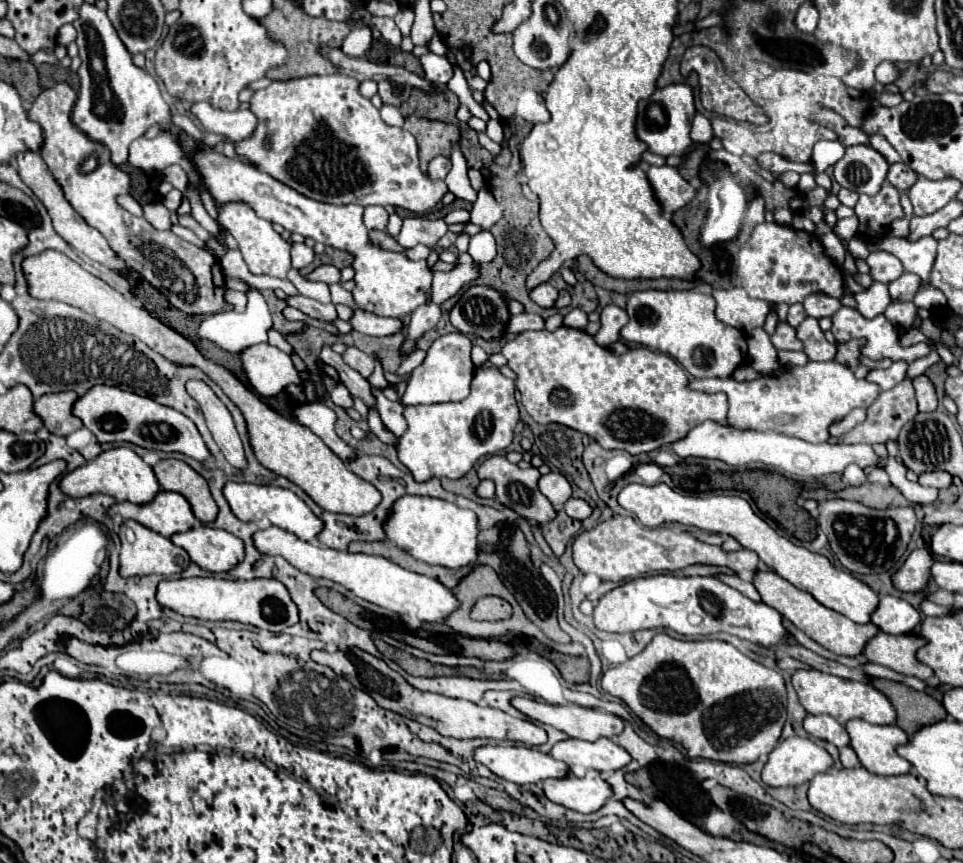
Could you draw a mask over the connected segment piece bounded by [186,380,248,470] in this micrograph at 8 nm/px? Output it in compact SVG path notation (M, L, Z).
M188 380L186 382L186 390L190 392L190 396L194 396L194 400L198 400L198 404L202 406L206 424L216 440L216 444L220 446L222 454L226 456L226 460L238 468L238 470L246 470L248 460L244 454L244 446L242 440L238 436L238 430L234 426L232 414L228 412L226 404L214 394L214 390L202 382L202 380Z

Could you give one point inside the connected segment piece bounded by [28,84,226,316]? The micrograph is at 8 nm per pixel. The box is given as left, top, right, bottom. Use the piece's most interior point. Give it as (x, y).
(190, 277)

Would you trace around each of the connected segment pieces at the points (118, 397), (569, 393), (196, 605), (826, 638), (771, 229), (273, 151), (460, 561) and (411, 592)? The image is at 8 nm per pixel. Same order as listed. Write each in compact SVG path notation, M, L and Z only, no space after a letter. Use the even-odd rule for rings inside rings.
M94 386L88 394L84 394L74 404L74 416L78 416L88 430L94 432L98 442L130 442L136 446L144 446L150 450L162 452L182 452L200 462L210 458L210 450L206 448L196 424L184 416L182 412L162 406L152 398L138 396L128 390L120 390L116 386Z
M560 326L558 330L554 332L548 332L548 330L540 330L540 332L522 332L518 336L514 336L512 340L508 340L502 348L502 354L508 358L508 366L518 374L518 380L516 380L516 388L520 390L520 402L524 404L524 408L528 410L528 414L538 422L538 424L562 424L562 426L568 426L572 430L578 430L582 434L588 434L590 438L594 438L602 448L616 448L616 450L626 450L630 452L632 456L638 456L638 454L648 454L652 450L658 450L662 446L670 446L678 440L682 440L694 426L706 422L706 420L712 420L716 424L722 424L722 426L728 426L728 400L724 394L704 394L704 392L696 392L692 390L688 384L690 384L690 378L688 378L688 372L670 356L662 354L662 352L656 352L656 350L650 350L650 348L630 348L628 352L616 356L612 354L606 346L600 346L594 342L594 338L590 334L586 334L584 330L576 330L576 328L566 328L566 326Z
M213 576L164 580L158 584L156 600L160 606L184 616L194 616L200 620L236 620L270 632L274 632L276 624L292 626L298 622L298 606L292 602L288 588L274 578L233 580Z
M768 570L758 572L754 576L754 586L766 604L770 604L772 608L778 608L778 612L782 612L782 616L786 616L798 630L802 630L814 642L822 644L824 648L828 648L836 654L850 656L850 658L860 656L864 652L864 646L868 644L868 640L878 634L878 628L874 624L862 624L860 626L860 624L852 622L850 618L842 616L840 612L834 612L834 610L822 606L818 600L814 600L814 596L810 596L804 590L798 590L788 580L778 576L776 572L768 572Z
M776 222L754 226L752 236L738 252L738 276L750 298L774 304L796 304L814 292L822 292L832 298L844 296L844 274L832 258L824 254L822 242L810 232Z
M328 74L328 76L306 76L302 80L284 80L284 82L272 82L268 88L264 90L258 90L252 100L250 100L250 110L258 116L258 128L254 132L254 136L250 140L242 140L236 144L236 152L242 154L242 156L248 156L258 170L274 176L276 180L282 180L282 184L288 184L290 188L302 192L304 196L310 196L314 200L320 200L320 202L330 202L330 204L362 204L362 206L398 206L398 208L404 208L404 210L410 210L410 212L416 212L416 214L424 214L428 212L430 208L434 208L442 196L448 192L446 188L446 182L444 180L430 180L428 176L422 174L420 170L420 164L418 164L418 144L414 140L414 136L410 136L410 132L406 132L404 128L396 128L396 126L388 126L382 118L380 118L380 112L378 108L372 106L372 102L368 98L364 98L360 92L358 92L358 86L360 82L352 76L346 76L346 74Z
M402 496L384 526L390 540L416 560L446 568L464 568L478 560L478 516L452 502L424 496Z
M276 526L256 532L254 544L260 552L266 552L272 556L284 556L298 570L302 570L310 576L334 580L334 582L346 586L358 598L364 598L376 606L388 608L398 614L416 614L420 622L444 622L452 612L456 612L460 608L458 598L440 580L410 572L382 556L350 554L350 552L342 552L342 550L332 550L332 548L316 544L316 542L304 542L296 534L292 534L284 528L276 528Z

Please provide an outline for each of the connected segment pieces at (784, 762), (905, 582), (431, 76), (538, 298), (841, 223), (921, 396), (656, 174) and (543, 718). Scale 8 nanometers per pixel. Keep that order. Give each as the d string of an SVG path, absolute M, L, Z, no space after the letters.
M790 736L774 746L762 770L768 786L800 786L832 766L832 756L810 738Z
M916 548L906 558L904 566L894 572L894 586L900 592L926 592L930 582L930 568L934 564L934 556L930 556L928 548Z
M424 54L420 58L422 68L424 68L424 78L428 82L440 82L446 84L452 78L452 64L448 62L448 58L438 56L438 54Z
M544 282L544 284L538 284L536 288L530 290L530 298L542 308L550 308L558 298L558 290L552 284Z
M852 216L852 218L838 218L836 220L836 226L834 226L834 234L840 238L840 240L850 240L854 238L858 232L858 218Z
M918 376L914 378L914 388L916 388L916 400L920 406L920 412L932 412L936 410L936 392L934 392L934 384L928 380L928 376Z
M648 166L646 174L664 208L666 218L684 208L696 196L694 184L688 182L676 166Z
M518 696L512 700L512 704L526 714L530 720L542 722L542 724L550 724L562 732L566 732L570 738L578 738L578 740L588 740L588 742L596 742L598 738L614 738L618 734L622 734L626 722L614 714L602 712L602 710L594 710L594 708L584 708L584 706L576 706L576 704L564 704L564 706L552 706L552 704L544 704L538 700L530 700L524 696Z

